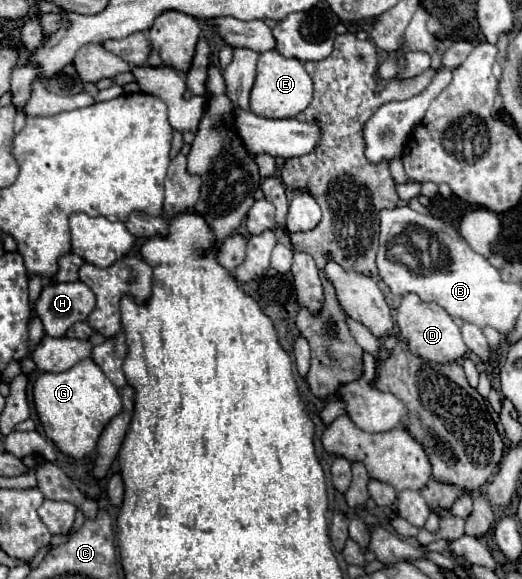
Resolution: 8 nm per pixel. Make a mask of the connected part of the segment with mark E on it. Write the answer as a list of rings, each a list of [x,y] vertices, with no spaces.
[[[278,51],[260,53],[258,73],[250,93],[250,111],[270,119],[290,119],[308,107],[312,101],[312,77],[298,59],[286,59]]]

